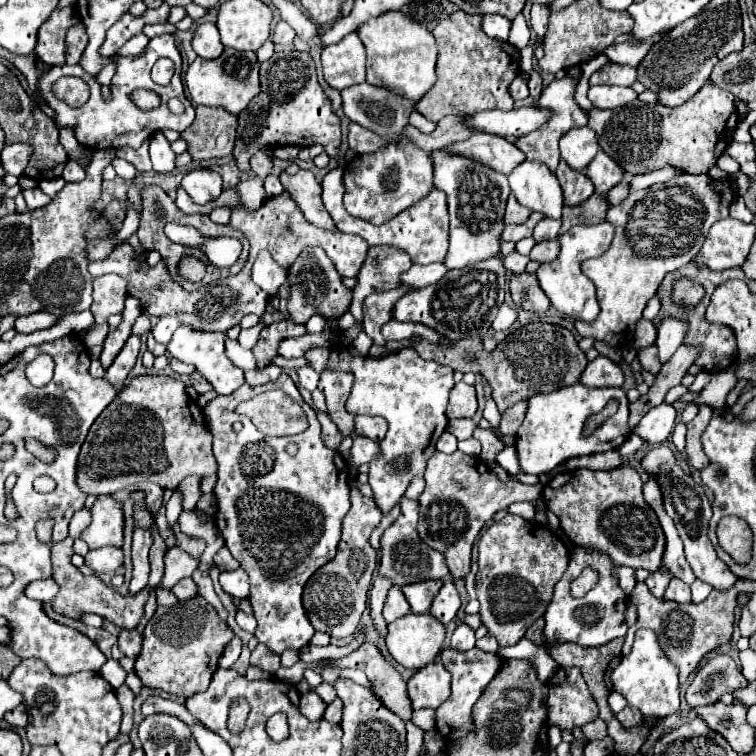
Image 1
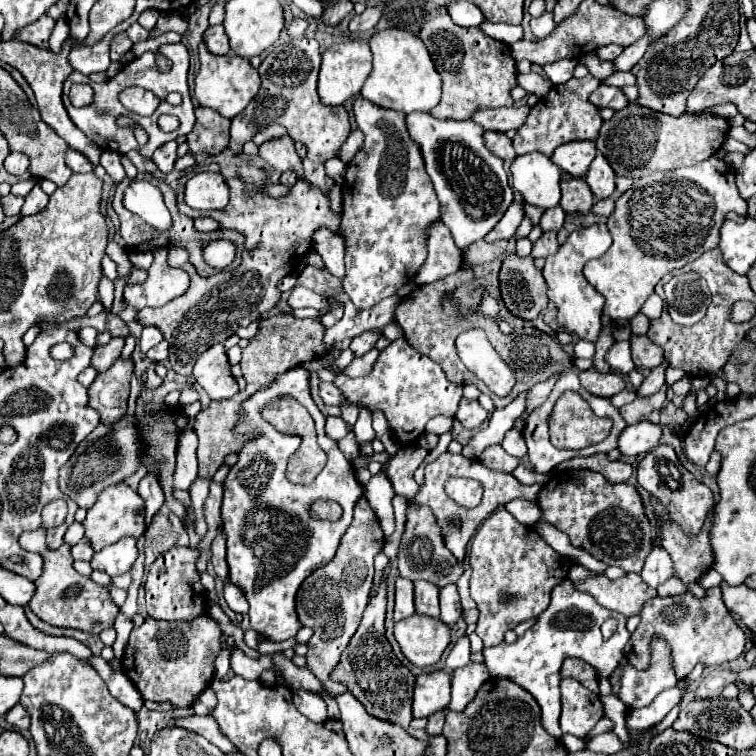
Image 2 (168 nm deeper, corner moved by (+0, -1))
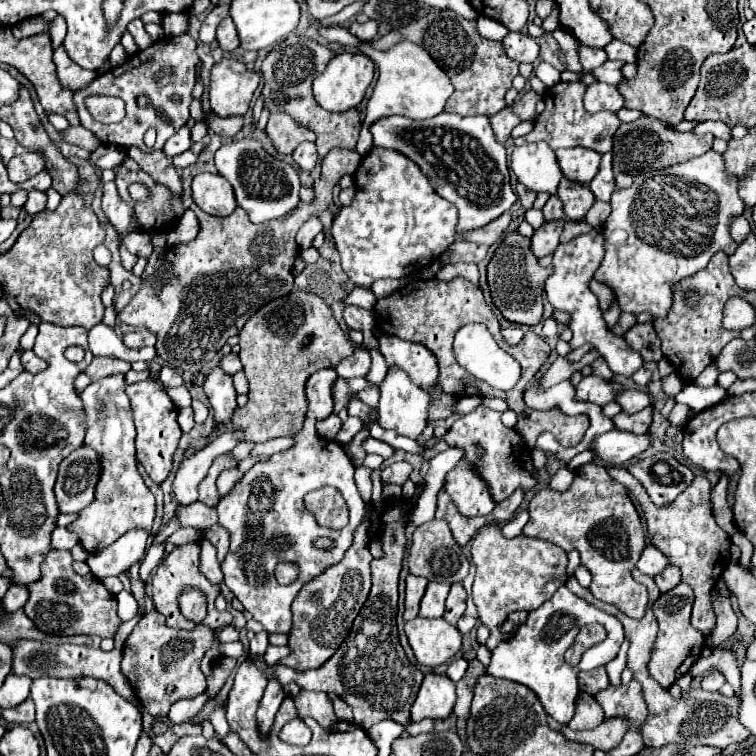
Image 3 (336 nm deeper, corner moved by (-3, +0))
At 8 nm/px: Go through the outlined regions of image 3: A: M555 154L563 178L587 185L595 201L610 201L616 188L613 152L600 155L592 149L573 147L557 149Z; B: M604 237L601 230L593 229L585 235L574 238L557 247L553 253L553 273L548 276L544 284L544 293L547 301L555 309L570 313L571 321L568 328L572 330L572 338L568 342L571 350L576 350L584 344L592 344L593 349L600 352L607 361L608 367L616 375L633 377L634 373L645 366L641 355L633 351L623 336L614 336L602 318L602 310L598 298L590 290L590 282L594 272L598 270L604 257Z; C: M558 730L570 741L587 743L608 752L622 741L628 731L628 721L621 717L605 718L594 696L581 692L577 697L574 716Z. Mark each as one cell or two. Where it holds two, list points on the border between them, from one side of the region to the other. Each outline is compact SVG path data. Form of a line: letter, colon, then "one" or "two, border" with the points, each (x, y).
A: two, border (601, 155), (598, 170), (587, 186)
B: one
C: two, border (604, 717), (599, 724), (589, 729), (572, 729), (567, 723)

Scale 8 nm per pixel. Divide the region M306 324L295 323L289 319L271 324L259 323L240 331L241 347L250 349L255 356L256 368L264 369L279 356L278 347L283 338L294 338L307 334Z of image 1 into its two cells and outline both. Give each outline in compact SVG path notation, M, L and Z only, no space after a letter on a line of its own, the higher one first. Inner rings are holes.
M289 319L269 324L260 333L259 341L253 346L256 368L264 369L271 365L273 359L279 356L278 347L283 338L294 338L307 334L306 324L295 323Z
M263 322L254 327L243 329L240 331L237 341L239 341L241 347L252 350L253 346L257 344L257 341L259 341L261 331L266 329L267 326L268 324Z

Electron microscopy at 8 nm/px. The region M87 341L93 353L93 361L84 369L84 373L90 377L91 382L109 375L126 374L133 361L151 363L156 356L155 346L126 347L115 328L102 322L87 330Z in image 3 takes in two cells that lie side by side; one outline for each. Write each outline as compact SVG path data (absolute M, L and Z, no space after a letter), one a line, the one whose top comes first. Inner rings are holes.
M102 322L87 330L87 341L93 356L113 357L129 363L133 361L151 363L156 356L155 346L126 347L121 337L116 334L115 328L104 325Z
M93 356L93 361L84 369L91 382L104 379L109 375L126 374L131 369L131 364L113 357Z

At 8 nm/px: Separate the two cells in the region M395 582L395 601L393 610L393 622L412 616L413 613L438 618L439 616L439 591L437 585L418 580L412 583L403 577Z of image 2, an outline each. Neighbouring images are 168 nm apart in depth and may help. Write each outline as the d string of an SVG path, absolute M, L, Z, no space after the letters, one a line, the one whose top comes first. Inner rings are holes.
M399 577L395 582L395 601L393 610L393 622L412 616L414 613L414 583L403 577Z
M418 580L414 583L414 613L438 618L439 616L439 592L437 585Z

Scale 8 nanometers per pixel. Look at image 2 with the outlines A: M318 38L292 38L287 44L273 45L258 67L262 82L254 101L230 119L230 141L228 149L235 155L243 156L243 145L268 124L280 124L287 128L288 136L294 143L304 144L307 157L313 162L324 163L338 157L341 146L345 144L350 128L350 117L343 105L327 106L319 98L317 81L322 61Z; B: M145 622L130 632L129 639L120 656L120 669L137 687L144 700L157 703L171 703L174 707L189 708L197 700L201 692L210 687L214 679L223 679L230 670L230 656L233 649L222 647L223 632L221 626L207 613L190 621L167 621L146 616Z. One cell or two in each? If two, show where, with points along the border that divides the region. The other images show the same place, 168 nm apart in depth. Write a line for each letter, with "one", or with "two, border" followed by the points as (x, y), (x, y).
A: one
B: two, border (223, 648), (214, 659), (214, 672), (212, 674), (214, 678)

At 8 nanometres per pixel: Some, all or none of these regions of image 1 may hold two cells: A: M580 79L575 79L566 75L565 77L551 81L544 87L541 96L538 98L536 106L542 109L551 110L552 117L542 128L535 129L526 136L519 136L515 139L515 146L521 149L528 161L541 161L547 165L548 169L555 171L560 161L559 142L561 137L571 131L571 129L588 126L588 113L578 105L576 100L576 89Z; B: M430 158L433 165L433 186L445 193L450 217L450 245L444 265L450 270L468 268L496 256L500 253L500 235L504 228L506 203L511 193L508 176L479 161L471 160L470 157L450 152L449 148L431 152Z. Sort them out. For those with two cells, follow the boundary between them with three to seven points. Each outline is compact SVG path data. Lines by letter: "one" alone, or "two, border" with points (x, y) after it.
A: one
B: one

